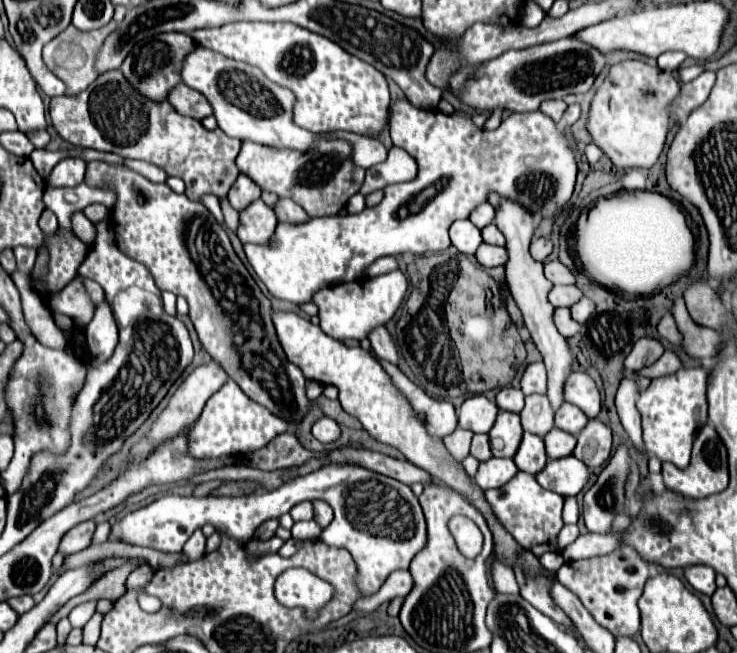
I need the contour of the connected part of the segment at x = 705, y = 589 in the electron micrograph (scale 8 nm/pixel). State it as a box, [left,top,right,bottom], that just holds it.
[686,565,716,595]

